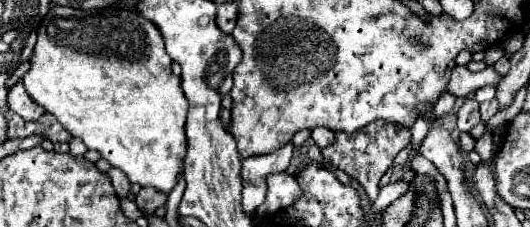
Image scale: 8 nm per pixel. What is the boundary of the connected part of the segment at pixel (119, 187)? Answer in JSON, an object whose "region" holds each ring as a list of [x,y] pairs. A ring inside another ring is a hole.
{"region":[[[111,169],[109,173],[107,173],[109,177],[111,177],[111,181],[113,181],[113,187],[115,187],[115,191],[117,191],[117,195],[119,197],[127,197],[127,199],[135,199],[135,193],[131,191],[131,181],[127,179],[127,175],[121,171],[121,169]]]}

